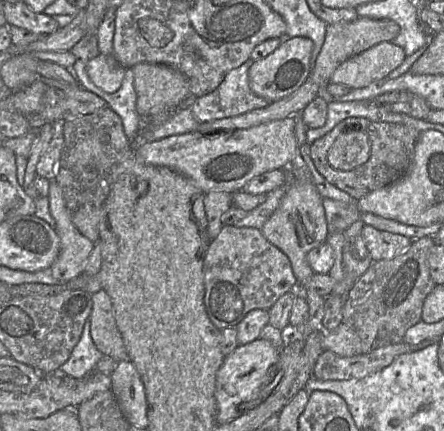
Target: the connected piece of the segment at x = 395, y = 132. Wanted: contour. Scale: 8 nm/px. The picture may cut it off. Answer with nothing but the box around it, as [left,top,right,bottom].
[309,117,421,201]

